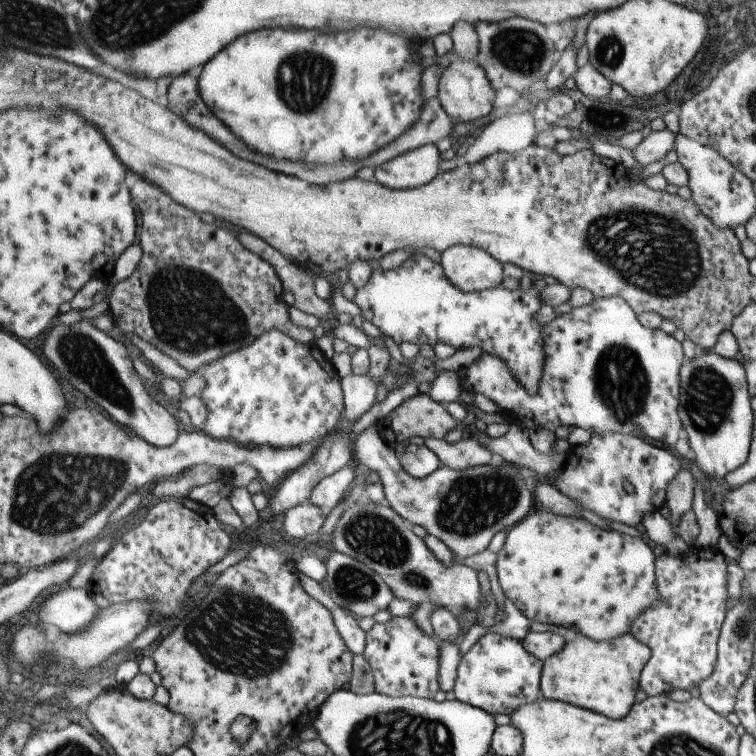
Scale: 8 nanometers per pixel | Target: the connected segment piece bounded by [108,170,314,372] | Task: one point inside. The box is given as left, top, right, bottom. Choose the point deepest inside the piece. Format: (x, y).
(197, 293)

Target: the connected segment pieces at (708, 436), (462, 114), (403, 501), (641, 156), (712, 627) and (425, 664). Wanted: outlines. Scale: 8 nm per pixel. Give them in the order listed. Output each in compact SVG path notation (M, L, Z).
M714 349L701 356L687 359L680 368L680 392L678 394L678 416L687 432L690 448L694 451L698 468L714 482L722 482L732 470L740 468L748 460L754 414L744 367L730 358L722 358Z
M454 57L440 76L437 98L442 110L454 121L470 122L484 119L484 116L492 113L495 91L477 60L462 60Z
M377 426L360 432L360 438L356 438L356 442L353 442L353 452L359 462L379 474L383 486L382 494L385 500L388 500L389 506L410 525L419 524L426 529L427 534L442 540L450 552L459 558L466 558L486 550L490 540L498 532L509 530L535 508L534 488L536 488L538 474L523 466L506 464L506 461L502 464L502 468L484 465L466 468L463 471L440 466L424 478L414 478L402 468L395 450L388 446Z
M668 129L652 131L635 146L633 158L641 165L646 166L662 160L675 147L676 134Z
M716 547L690 548L682 557L658 550L656 588L660 602L644 610L629 632L651 650L638 682L648 697L666 696L680 688L689 691L714 672L717 642L727 612L728 563Z
M393 616L385 623L376 623L366 634L363 657L372 667L375 692L391 697L422 697L432 700L440 690L438 670L440 670L439 640L426 634L410 616Z

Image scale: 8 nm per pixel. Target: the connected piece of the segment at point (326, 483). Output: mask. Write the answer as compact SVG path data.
M354 466L341 468L314 486L308 502L327 512L331 511L332 508L340 506L340 502L348 496L354 478L356 478Z

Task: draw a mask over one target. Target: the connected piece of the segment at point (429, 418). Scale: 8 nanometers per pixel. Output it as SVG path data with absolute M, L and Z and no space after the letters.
M426 393L405 400L391 412L389 420L390 430L398 443L413 436L443 439L458 426L458 420L446 411L443 403L432 400Z

